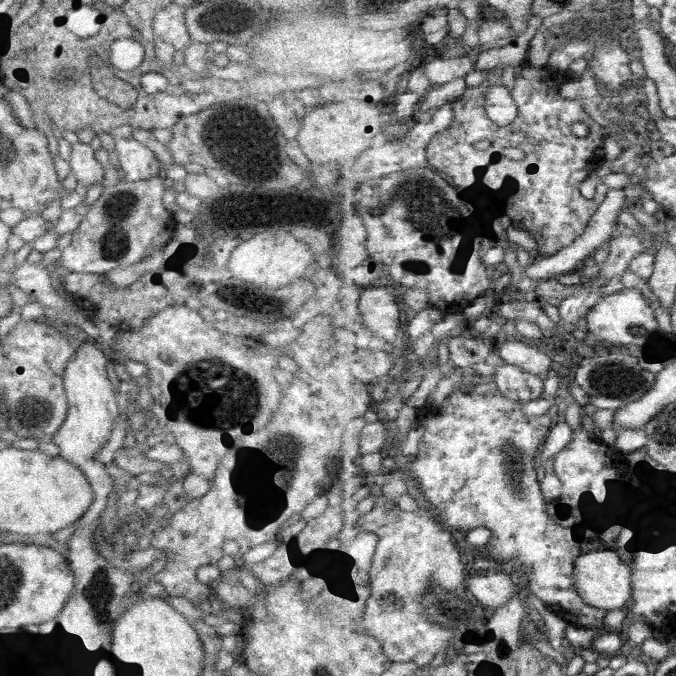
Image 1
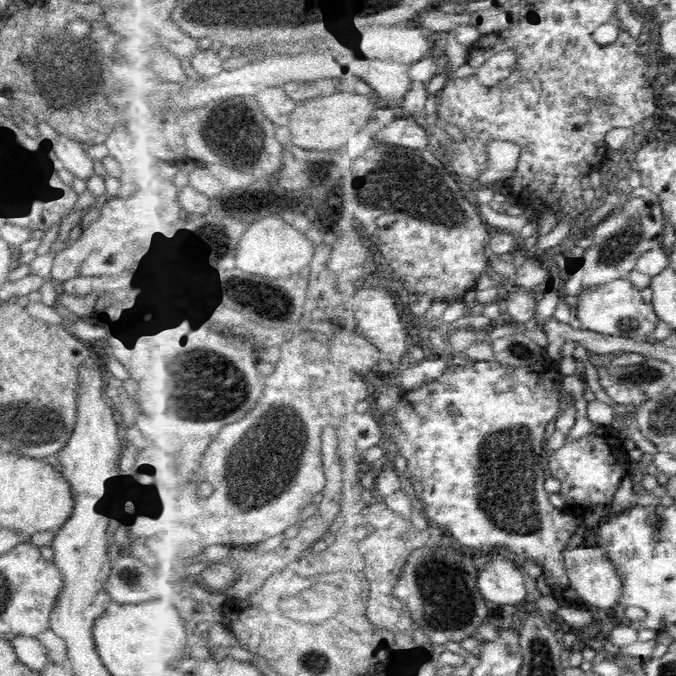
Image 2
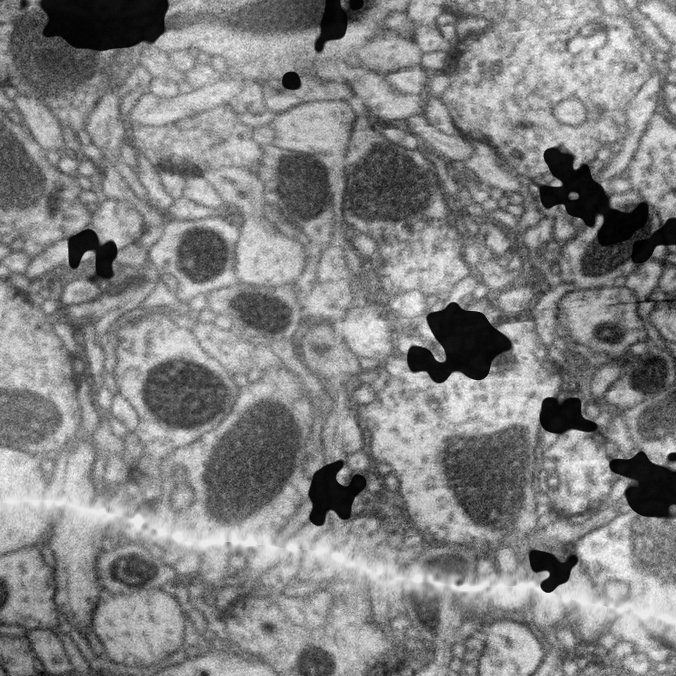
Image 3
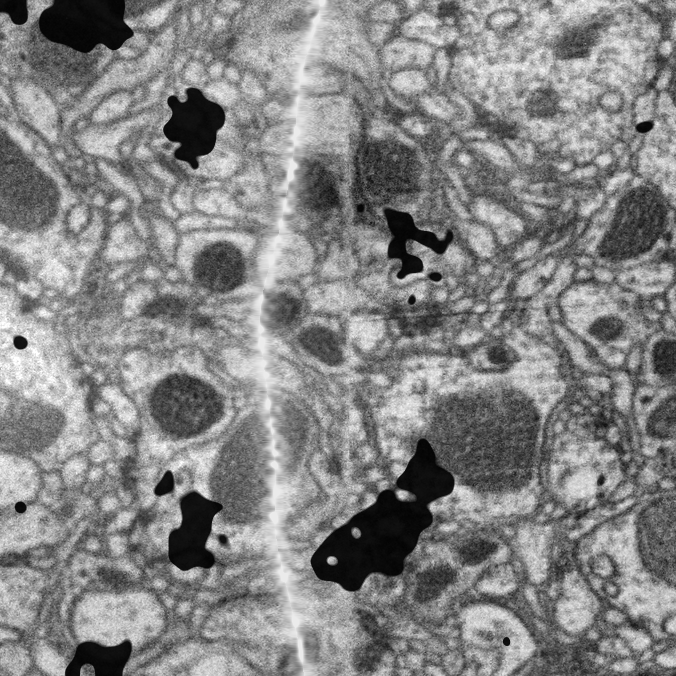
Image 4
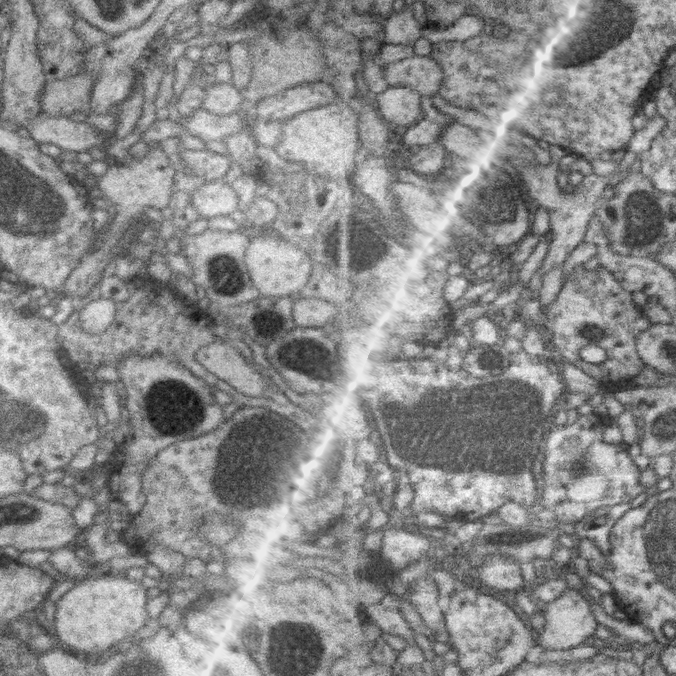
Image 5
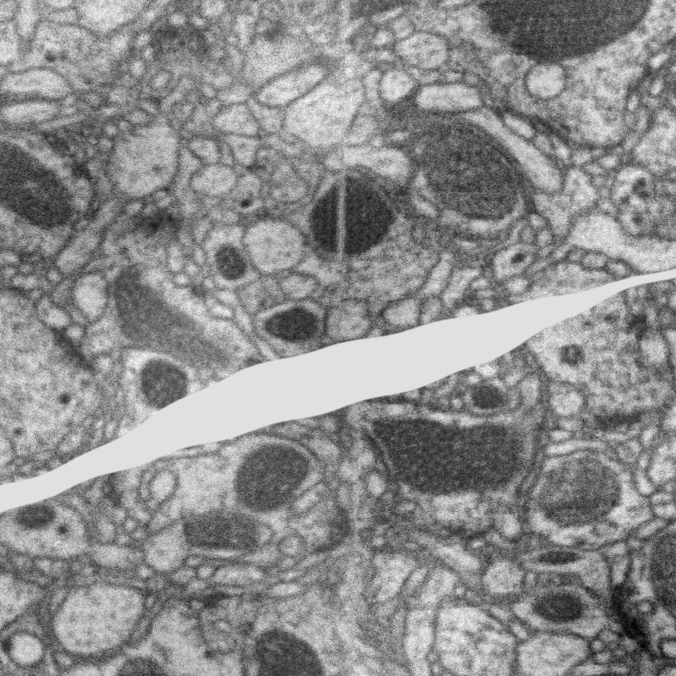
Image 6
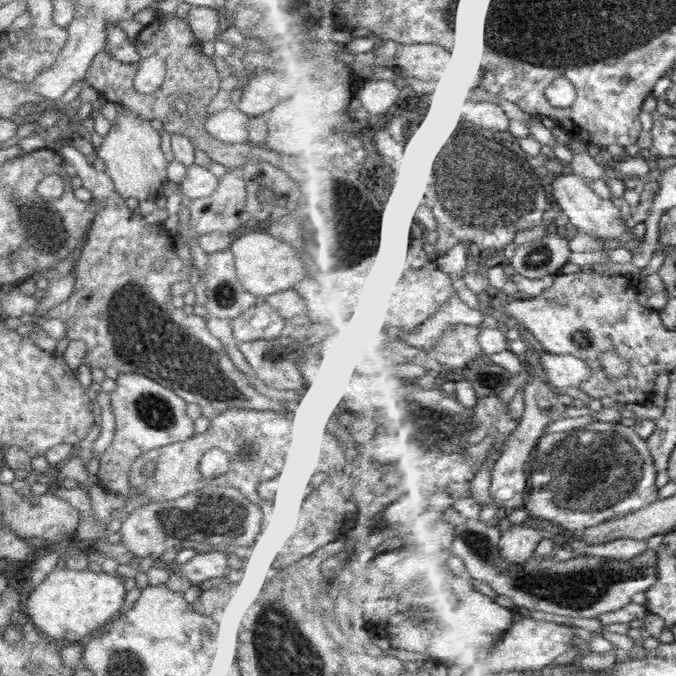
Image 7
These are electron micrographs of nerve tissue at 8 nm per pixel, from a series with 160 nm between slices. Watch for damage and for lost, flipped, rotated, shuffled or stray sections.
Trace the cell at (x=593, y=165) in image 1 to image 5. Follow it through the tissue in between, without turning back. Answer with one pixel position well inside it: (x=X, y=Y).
(x=600, y=40)

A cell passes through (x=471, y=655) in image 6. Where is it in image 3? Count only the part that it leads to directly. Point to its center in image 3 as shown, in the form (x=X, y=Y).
(x=512, y=654)

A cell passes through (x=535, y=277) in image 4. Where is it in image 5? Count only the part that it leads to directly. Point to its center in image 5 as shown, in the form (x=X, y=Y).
(x=571, y=215)

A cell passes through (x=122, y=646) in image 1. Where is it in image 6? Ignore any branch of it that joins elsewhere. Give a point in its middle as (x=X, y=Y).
(x=97, y=621)

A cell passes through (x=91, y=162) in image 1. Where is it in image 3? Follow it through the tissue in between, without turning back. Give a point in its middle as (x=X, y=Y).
(x=44, y=130)

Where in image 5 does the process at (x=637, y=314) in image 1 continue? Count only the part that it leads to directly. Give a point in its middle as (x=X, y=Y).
(x=593, y=309)

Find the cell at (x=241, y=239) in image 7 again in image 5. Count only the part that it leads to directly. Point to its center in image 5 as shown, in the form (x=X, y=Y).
(x=277, y=268)

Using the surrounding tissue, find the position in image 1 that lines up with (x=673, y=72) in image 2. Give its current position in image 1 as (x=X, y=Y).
(x=673, y=80)

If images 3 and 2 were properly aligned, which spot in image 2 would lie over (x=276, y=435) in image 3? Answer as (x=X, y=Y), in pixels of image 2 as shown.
(x=286, y=428)

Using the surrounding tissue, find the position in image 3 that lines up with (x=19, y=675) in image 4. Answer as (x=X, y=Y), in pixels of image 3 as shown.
(x=29, y=668)

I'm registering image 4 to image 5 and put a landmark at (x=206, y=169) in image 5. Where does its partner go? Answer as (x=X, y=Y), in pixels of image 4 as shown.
(x=210, y=170)

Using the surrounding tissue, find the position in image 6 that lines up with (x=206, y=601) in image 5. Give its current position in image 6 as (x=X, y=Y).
(x=214, y=608)

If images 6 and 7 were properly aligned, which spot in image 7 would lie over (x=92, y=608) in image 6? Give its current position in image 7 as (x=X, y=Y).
(x=85, y=597)

